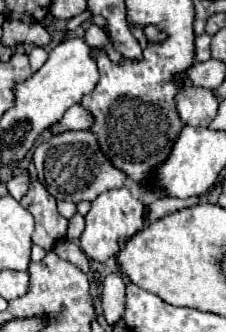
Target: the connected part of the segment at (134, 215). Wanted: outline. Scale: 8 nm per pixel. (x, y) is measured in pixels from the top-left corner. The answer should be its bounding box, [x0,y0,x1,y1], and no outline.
[80,187,144,261]

